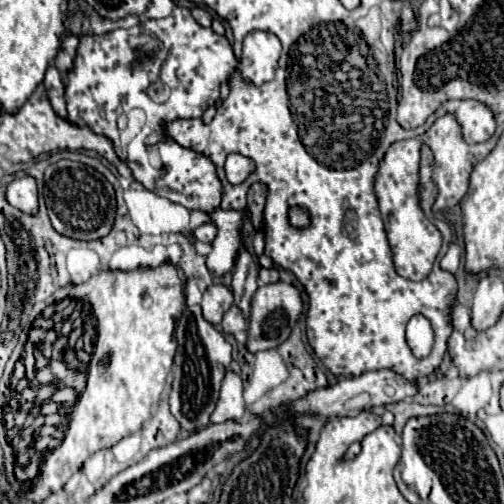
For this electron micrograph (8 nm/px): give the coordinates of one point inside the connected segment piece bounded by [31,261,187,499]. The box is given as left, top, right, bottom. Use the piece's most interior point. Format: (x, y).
(135, 310)

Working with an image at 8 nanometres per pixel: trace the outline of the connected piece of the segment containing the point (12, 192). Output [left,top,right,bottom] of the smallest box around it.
[5,177,39,215]

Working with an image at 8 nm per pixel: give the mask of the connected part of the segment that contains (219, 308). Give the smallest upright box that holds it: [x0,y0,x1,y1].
[201,283,233,325]

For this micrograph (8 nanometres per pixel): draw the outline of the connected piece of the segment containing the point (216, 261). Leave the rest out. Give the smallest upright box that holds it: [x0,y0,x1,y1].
[207,209,247,277]

